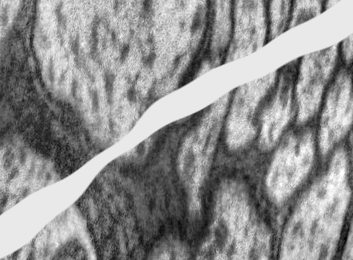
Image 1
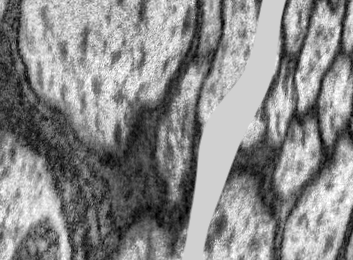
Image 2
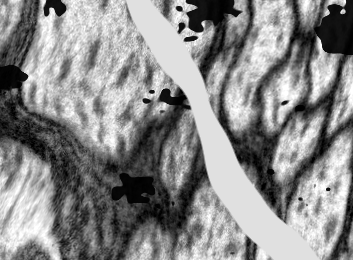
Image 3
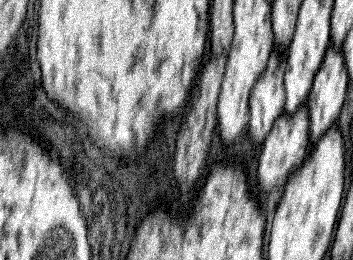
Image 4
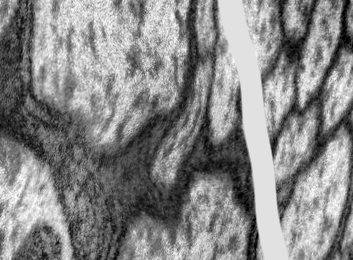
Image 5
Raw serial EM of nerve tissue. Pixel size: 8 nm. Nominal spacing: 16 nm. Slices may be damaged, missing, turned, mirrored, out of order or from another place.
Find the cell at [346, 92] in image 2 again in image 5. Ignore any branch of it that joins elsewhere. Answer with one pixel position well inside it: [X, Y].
[342, 84]

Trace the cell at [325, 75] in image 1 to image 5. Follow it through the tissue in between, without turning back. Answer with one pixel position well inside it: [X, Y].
[318, 51]

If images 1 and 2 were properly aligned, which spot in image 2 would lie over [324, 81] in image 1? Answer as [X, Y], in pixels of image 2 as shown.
[322, 69]

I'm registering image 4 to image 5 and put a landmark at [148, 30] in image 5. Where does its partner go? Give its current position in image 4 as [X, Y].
[161, 24]

